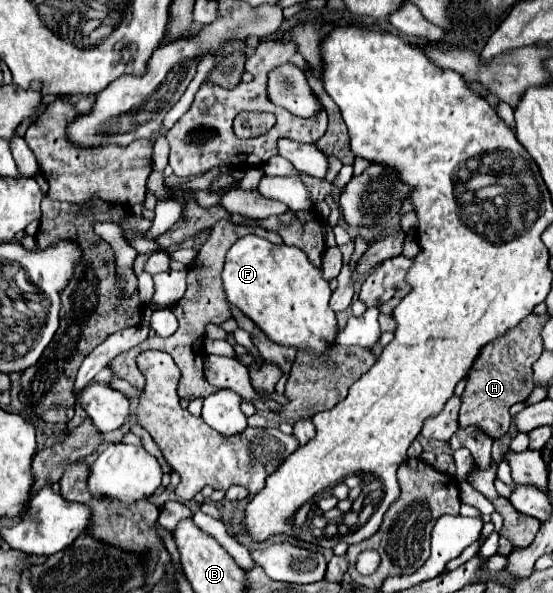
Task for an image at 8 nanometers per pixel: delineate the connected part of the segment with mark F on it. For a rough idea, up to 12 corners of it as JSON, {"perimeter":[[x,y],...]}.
{"perimeter":[[254,234],[222,280],[272,342],[316,358],[340,328],[302,250]]}

